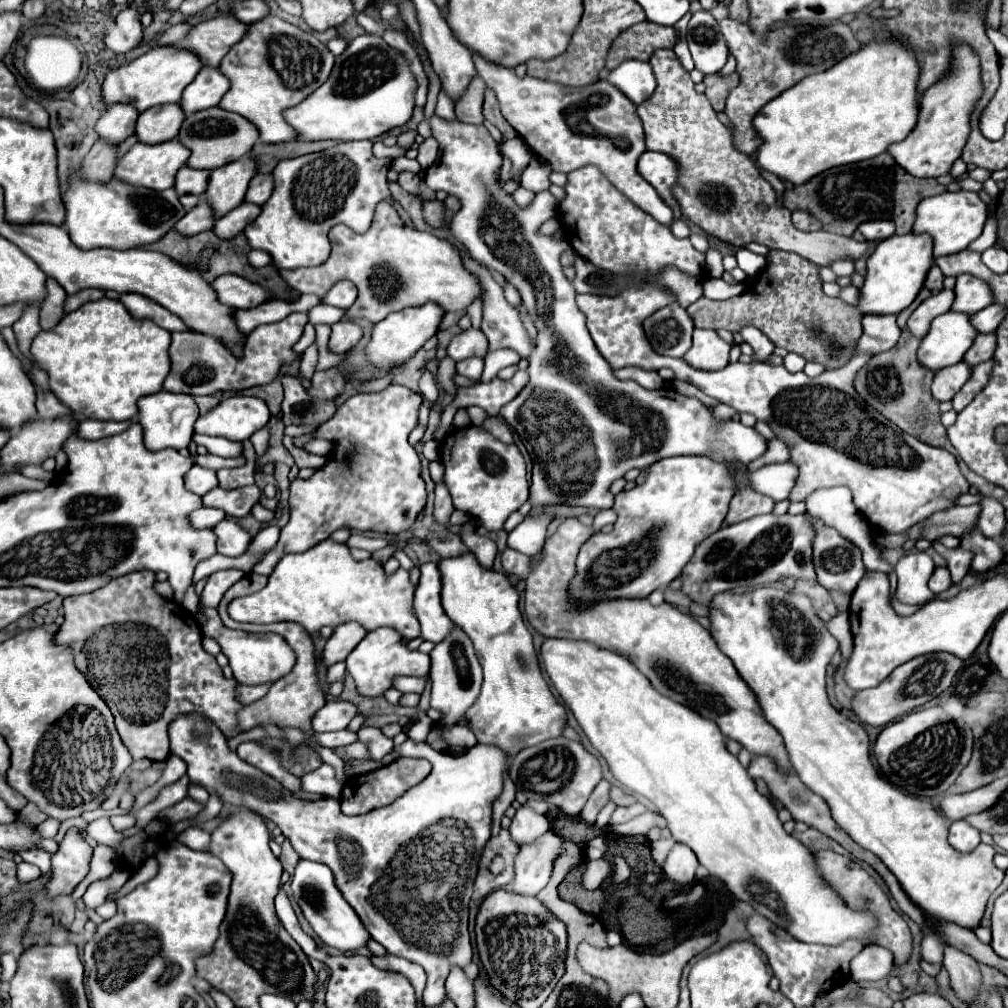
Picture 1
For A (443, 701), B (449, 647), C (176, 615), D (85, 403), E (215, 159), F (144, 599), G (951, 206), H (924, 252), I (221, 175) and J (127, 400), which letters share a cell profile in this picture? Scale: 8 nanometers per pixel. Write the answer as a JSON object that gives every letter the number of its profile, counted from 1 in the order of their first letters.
{"A":1,"B":1,"C":2,"D":3,"E":4,"F":2,"G":5,"H":6,"I":7,"J":3}

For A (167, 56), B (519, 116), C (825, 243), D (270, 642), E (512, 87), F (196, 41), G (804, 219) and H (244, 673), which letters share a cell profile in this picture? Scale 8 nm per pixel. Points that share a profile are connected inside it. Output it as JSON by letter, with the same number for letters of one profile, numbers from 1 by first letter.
{"A":1,"B":2,"C":3,"D":4,"E":2,"F":5,"G":6,"H":4}

